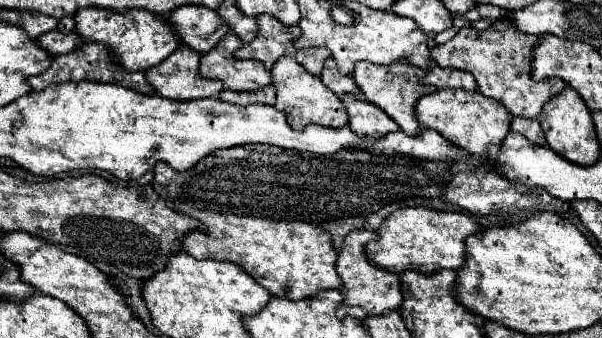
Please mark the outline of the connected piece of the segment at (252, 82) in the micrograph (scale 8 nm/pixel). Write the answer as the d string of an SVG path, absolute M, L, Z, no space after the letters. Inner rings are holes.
M228 33L216 49L208 51L200 59L200 75L206 79L220 79L226 89L232 91L254 91L266 85L272 85L272 73L260 65L260 61L240 61L234 57L234 51L244 43L236 39L234 33Z

